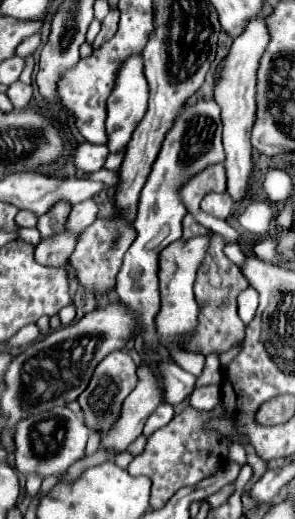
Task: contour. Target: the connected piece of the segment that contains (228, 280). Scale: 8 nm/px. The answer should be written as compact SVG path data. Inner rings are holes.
M219 254L205 256L203 264L197 270L197 280L195 280L195 296L201 302L201 328L197 328L197 336L193 336L195 352L201 352L205 356L211 352L225 352L235 342L243 340L245 324L237 314L237 296L247 286L249 286L247 278L231 260L227 260L227 256L223 258L219 258Z

